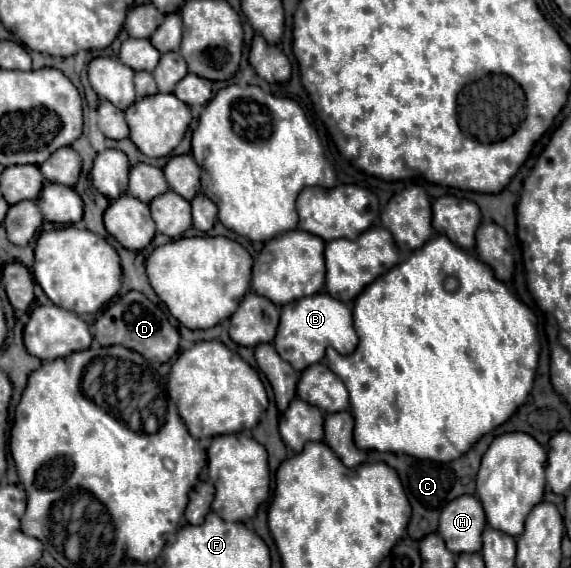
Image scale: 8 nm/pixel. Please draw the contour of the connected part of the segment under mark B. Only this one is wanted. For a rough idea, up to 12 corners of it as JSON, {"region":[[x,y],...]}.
{"region":[[327,292],[289,302],[273,346],[299,372],[329,346],[353,354],[351,308]]}

